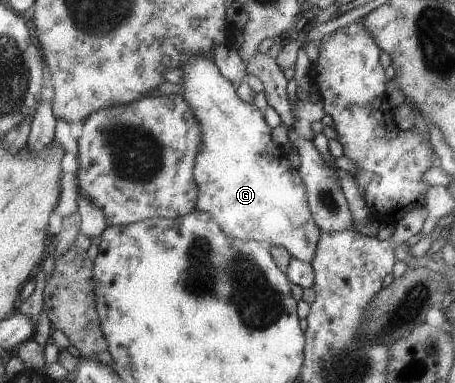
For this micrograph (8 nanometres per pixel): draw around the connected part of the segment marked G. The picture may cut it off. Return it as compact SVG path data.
M202 56L190 58L190 61L178 68L183 72L183 82L179 83L183 86L182 98L190 105L194 111L195 119L202 126L202 143L198 145L197 155L194 157L195 165L193 169L194 180L198 184L198 199L194 209L210 213L216 222L221 226L222 230L229 236L238 240L257 240L263 244L276 245L284 247L291 258L301 260L302 262L310 263L314 259L314 253L317 249L318 237L320 229L312 218L309 206L307 203L306 189L297 173L297 170L292 167L288 157L285 155L285 150L279 145L271 141L271 128L263 120L262 110L257 109L253 103L244 102L237 94L237 88L229 83L224 77L221 77L217 66L209 59Z

